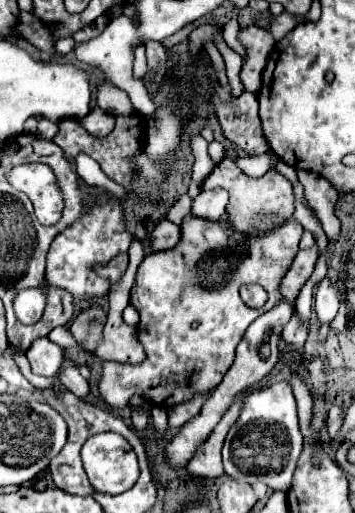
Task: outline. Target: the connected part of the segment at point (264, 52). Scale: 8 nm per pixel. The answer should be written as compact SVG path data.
M261 25L245 27L239 31L237 37L247 53L247 59L243 61L243 67L239 73L243 89L249 93L257 93L259 85L261 85L261 73L265 69L265 61L269 59L275 39L269 33L269 29L261 27Z

